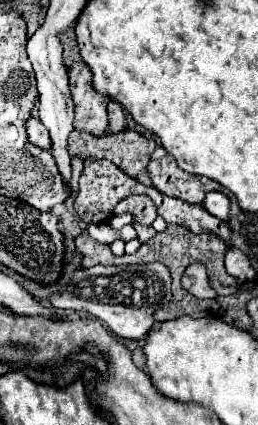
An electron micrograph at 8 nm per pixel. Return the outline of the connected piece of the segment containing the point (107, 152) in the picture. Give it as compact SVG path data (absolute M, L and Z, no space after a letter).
M74 130L70 134L70 156L72 158L77 156L78 158L82 158L83 161L106 158L112 164L116 164L122 172L126 172L130 178L138 180L144 186L152 186L150 176L146 174L146 162L150 162L150 154L152 154L154 148L156 148L154 140L148 140L142 134L132 132L132 130L124 130L122 134L112 134L112 136L93 136L92 134L88 134L88 132L79 130Z

